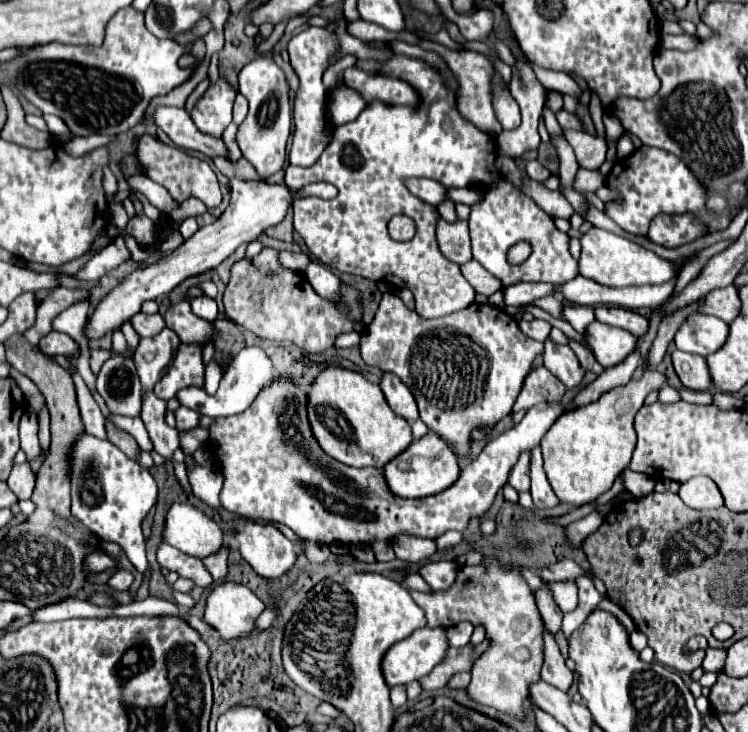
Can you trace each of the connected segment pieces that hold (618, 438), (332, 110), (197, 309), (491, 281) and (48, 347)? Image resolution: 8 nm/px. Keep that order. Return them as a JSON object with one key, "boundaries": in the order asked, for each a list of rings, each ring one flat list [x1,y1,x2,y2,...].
{"boundaries":[[[645,371,641,379,631,379,627,385,615,387,611,389,611,393,605,393,597,403,569,411,559,417,559,421,555,421,549,433,543,435,541,449,547,479,559,501,585,505,611,489,617,475,627,469,631,453,635,449,637,437,633,429,633,417,643,407,645,397,653,389,663,387,663,383,663,373]],[[341,85,339,89,335,89,335,93,329,99,329,121,331,125,339,127,345,123,351,123,359,117,359,113,365,109,365,101,361,97,361,93,355,93,355,89,349,89,345,85]],[[207,295,195,297,191,301,191,309,197,317,201,317,205,321,215,321,217,319,217,303,215,303,215,299,211,299]],[[471,259,469,263,461,265,461,273,465,275,465,279,471,283,471,287,485,295,485,297,491,297,495,291,499,291,501,287,501,281,497,277,493,277,487,269,483,269,475,259]],[[51,331,47,333,39,345,37,345,45,355,69,355,69,353,75,353,77,349,77,343,75,339,71,339,69,335,65,333,59,333,59,331]]]}

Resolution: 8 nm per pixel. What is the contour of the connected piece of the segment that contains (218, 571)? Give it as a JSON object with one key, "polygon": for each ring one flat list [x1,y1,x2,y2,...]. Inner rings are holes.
{"polygon":[[219,549,217,553,205,557,203,565,213,575,215,583,225,581,225,577,227,577,227,549]]}

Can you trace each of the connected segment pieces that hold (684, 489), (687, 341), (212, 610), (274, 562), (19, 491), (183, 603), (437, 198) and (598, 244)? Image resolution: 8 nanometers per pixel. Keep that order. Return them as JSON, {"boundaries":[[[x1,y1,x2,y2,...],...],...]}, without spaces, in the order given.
{"boundaries":[[[693,477,681,483,679,497,691,509,717,509,723,505,723,497,709,477]],[[691,313,675,333,673,341,677,349,705,357,707,353,721,349,723,341,727,341,727,323,711,315]],[[225,581,209,593,205,621,219,631,225,641,235,641,255,631,255,621,263,609,263,601,249,587]],[[245,523,237,527,235,539,241,557,265,579,281,577,297,559,293,541,275,527]],[[29,463,13,467,11,475,7,479,7,485,17,495,17,499,29,499,33,493,33,487,35,487,35,475,31,473]],[[167,583,167,586,170,588,174,599,180,607,190,609,196,604,196,601,189,594,174,591,172,589,172,583]],[[405,179,405,187,415,193,415,197,423,199,425,203,431,205,439,205,441,201,445,201,445,191,447,187,431,181,431,179]],[[597,227,581,235,581,255,577,263,579,263,579,275,607,287,629,287,629,285,647,285,647,283,659,285,677,275,673,261,661,259,653,251,647,251,637,243,631,243,623,237,617,237]]]}

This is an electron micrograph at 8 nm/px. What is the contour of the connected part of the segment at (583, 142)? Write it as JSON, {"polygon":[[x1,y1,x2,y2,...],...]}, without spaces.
{"polygon":[[567,131,567,141,573,148,577,161,585,169,599,169,605,161,607,143,601,137,581,133,581,131]]}

